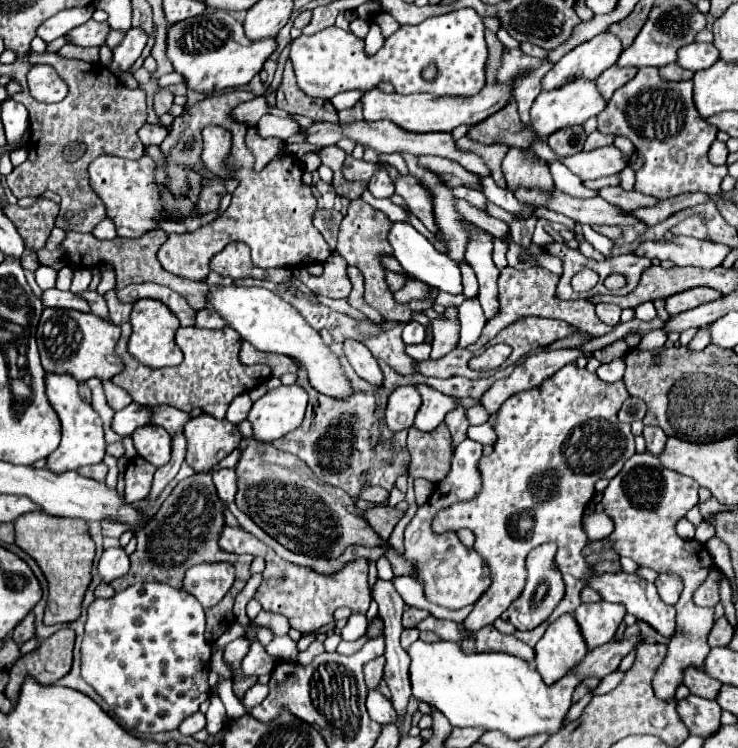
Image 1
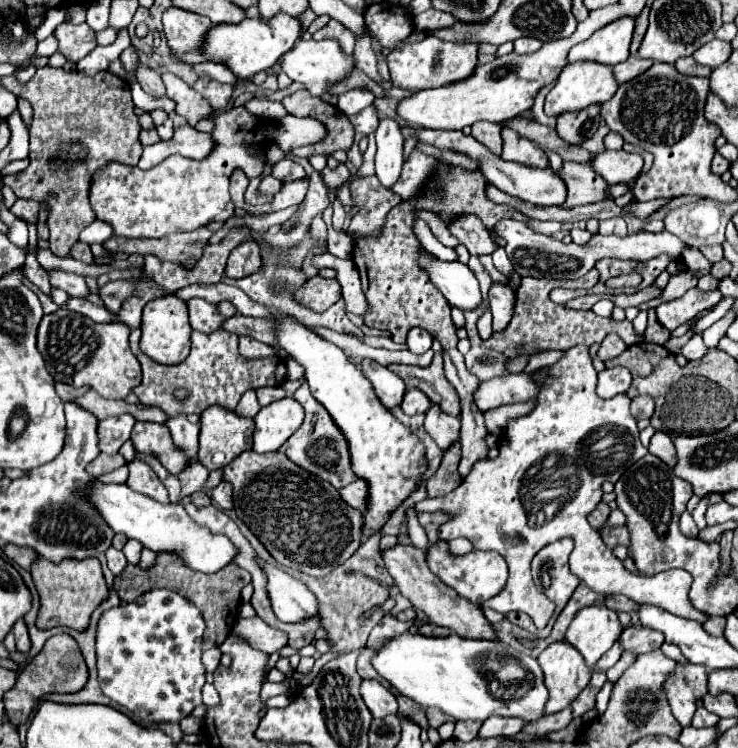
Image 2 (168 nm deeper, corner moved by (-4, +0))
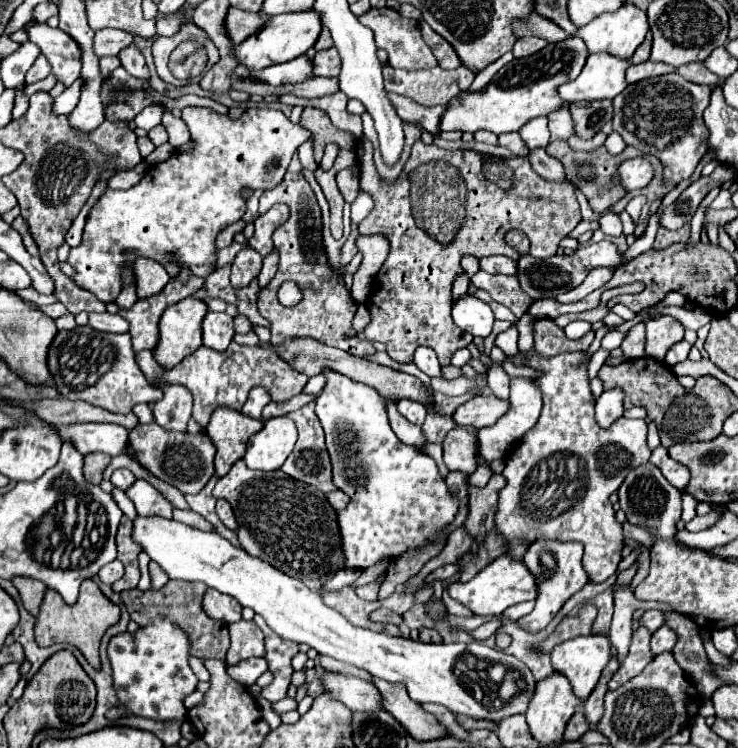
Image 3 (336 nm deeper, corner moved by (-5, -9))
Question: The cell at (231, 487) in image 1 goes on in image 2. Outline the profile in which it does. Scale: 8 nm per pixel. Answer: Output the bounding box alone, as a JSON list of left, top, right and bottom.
[213,482,233,510]

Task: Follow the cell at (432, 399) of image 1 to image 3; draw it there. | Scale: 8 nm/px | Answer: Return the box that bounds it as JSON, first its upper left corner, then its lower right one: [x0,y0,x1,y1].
[442,427,478,473]

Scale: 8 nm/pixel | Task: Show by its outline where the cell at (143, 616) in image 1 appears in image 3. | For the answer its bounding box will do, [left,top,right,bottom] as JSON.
[108,615,198,721]

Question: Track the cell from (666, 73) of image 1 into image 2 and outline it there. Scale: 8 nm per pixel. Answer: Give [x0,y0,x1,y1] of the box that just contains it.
[675,56,711,76]

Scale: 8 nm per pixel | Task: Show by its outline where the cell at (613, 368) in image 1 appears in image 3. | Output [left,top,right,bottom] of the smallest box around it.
[596,389,624,427]

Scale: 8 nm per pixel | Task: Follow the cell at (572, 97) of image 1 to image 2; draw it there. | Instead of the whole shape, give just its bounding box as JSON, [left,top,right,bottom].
[545,60,619,116]

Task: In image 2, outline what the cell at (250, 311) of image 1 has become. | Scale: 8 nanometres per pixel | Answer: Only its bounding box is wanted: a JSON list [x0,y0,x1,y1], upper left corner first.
[275,316,427,544]

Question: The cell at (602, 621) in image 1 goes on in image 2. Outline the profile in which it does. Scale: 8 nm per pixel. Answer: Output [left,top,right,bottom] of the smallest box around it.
[565,606,621,670]

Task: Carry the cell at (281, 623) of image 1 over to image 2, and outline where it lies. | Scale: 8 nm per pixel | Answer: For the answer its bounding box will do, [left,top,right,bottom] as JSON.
[233,616,287,654]

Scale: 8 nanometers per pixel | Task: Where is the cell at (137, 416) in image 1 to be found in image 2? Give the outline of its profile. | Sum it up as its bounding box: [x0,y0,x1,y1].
[97,414,135,454]

